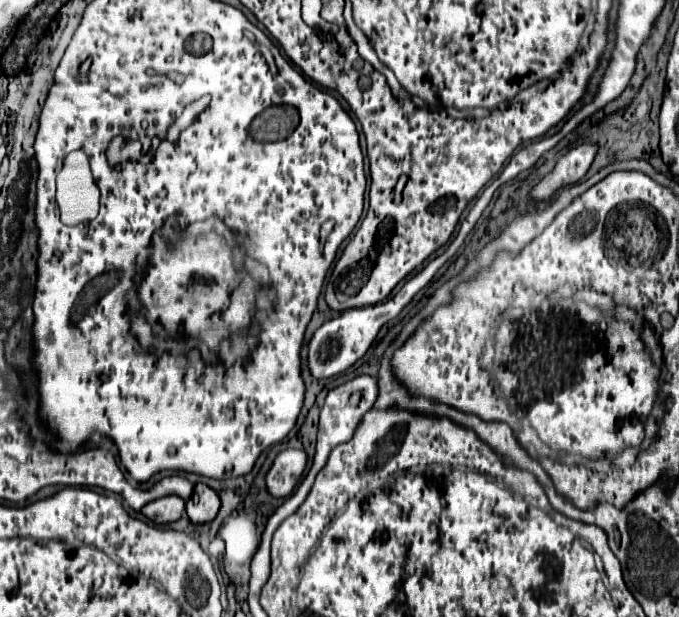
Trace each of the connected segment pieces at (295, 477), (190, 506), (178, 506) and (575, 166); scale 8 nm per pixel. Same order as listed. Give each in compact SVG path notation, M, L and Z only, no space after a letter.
M283 450L267 472L267 492L275 498L287 498L297 486L307 464L303 450Z
M195 484L191 498L187 500L187 516L191 522L209 522L217 516L221 500L207 484Z
M171 494L169 498L159 498L149 502L141 512L155 524L167 524L181 518L181 514L185 512L185 500Z
M581 144L573 150L569 150L565 156L559 158L553 172L547 174L531 190L531 196L537 200L545 200L545 198L551 198L559 188L579 182L587 174L597 150L599 150L597 144Z

